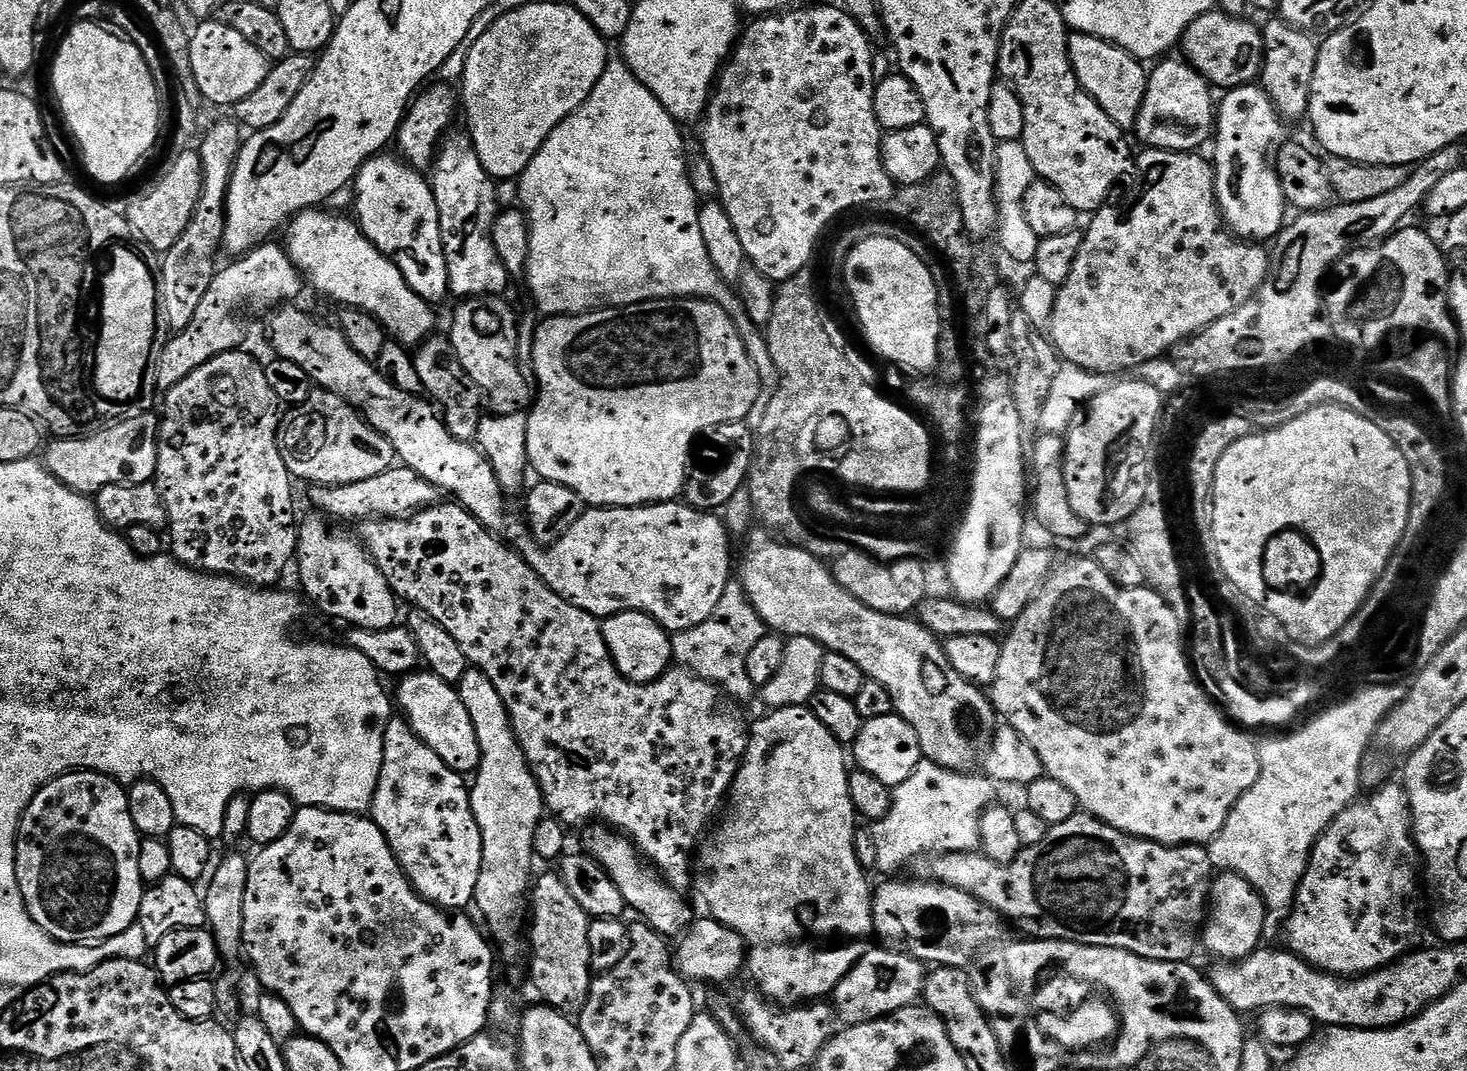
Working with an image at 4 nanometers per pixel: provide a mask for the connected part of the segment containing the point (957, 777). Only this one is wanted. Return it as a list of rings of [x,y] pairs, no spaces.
[[[921,759],[920,765],[897,788],[892,789],[892,805],[881,820],[871,825],[870,831],[874,838],[874,846],[878,849],[879,871],[896,874],[903,864],[916,860],[919,856],[935,858],[948,852],[974,852],[980,846],[980,819],[987,808],[997,803],[996,790],[998,784],[984,774],[972,776],[971,771],[955,772],[949,768],[938,766],[932,760]]]

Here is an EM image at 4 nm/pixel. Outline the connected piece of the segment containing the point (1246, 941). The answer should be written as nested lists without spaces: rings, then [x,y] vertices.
[[[1233,872],[1219,873],[1213,879],[1213,887],[1210,893],[1212,907],[1209,909],[1202,930],[1202,944],[1224,962],[1239,962],[1249,956],[1261,945],[1264,933],[1265,908],[1264,902],[1253,888],[1242,879],[1240,875]]]

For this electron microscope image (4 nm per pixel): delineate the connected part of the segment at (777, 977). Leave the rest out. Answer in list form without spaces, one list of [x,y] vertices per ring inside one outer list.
[[[806,706],[777,708],[767,714],[769,716],[762,717],[756,725],[754,723],[751,725],[744,761],[740,763],[732,789],[726,797],[724,821],[722,816],[719,823],[711,829],[706,842],[701,843],[695,853],[694,888],[695,891],[700,891],[700,896],[708,907],[707,915],[715,918],[719,924],[725,924],[727,928],[734,930],[743,938],[746,949],[746,968],[749,973],[752,971],[757,984],[755,987],[760,995],[777,1006],[800,1006],[805,1002],[816,1002],[821,998],[831,997],[838,982],[842,982],[842,978],[846,978],[848,971],[864,957],[866,945],[869,943],[868,936],[870,940],[873,935],[873,889],[868,888],[868,880],[864,877],[867,876],[866,869],[861,866],[854,854],[854,834],[858,827],[858,817],[854,810],[854,802],[850,802],[848,785],[850,764],[844,761],[845,745],[837,742],[834,734],[830,734],[830,730],[826,730],[826,726],[822,726],[822,722],[818,722],[818,718],[814,718],[814,714]]]

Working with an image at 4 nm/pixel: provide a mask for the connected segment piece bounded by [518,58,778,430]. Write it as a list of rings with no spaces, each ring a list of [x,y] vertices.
[[[609,59],[590,98],[548,135],[518,178],[519,203],[529,230],[528,288],[536,302],[535,311],[544,318],[579,316],[582,312],[595,312],[597,308],[625,308],[647,300],[711,300],[726,310],[734,322],[756,368],[760,389],[754,406],[750,406],[746,424],[758,430],[776,388],[774,358],[770,358],[767,335],[746,314],[739,295],[728,289],[731,288],[729,281],[714,270],[714,262],[710,262],[706,254],[706,242],[702,242],[702,230],[698,227],[701,201],[696,200],[696,188],[688,177],[688,156],[684,153],[680,128],[662,102],[638,82],[623,59]]]

